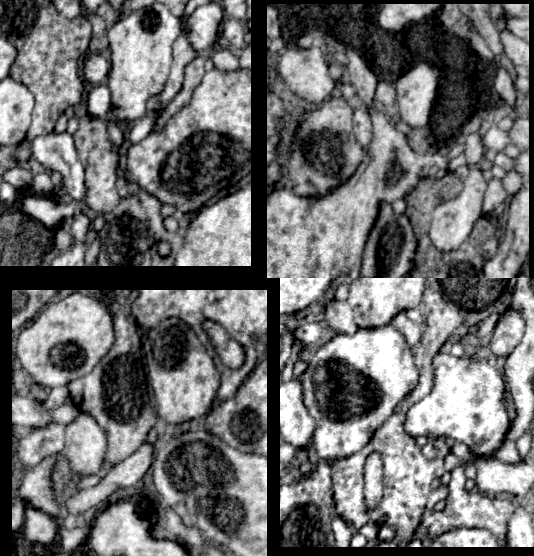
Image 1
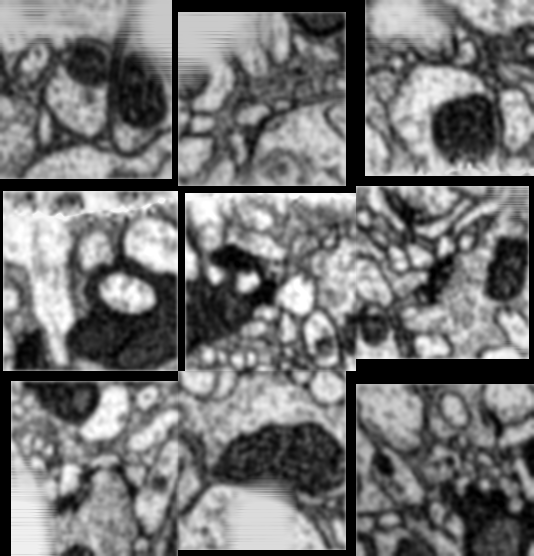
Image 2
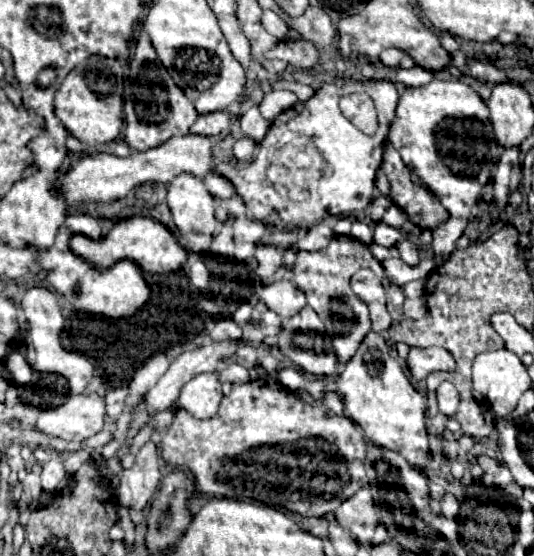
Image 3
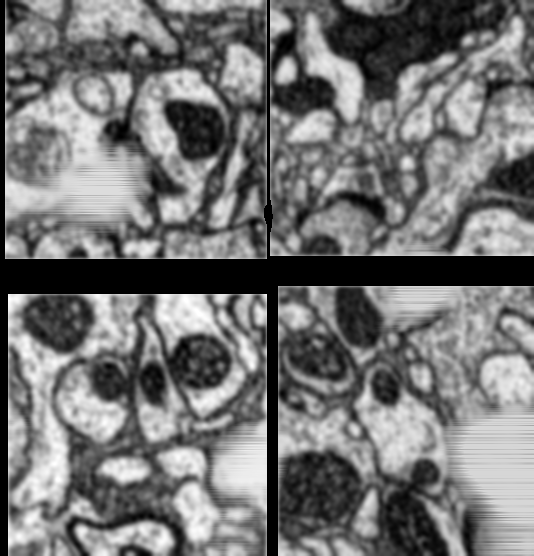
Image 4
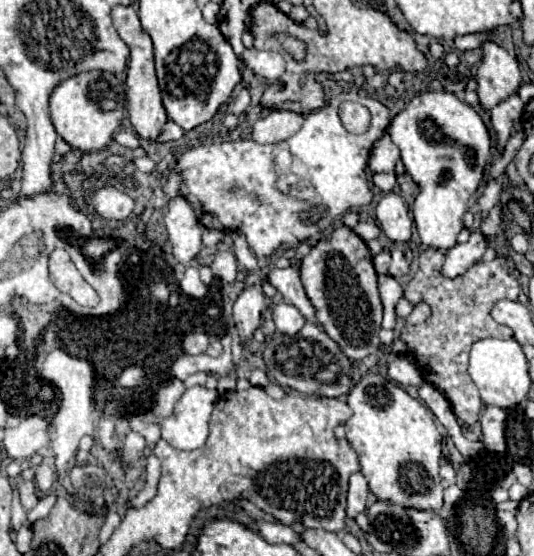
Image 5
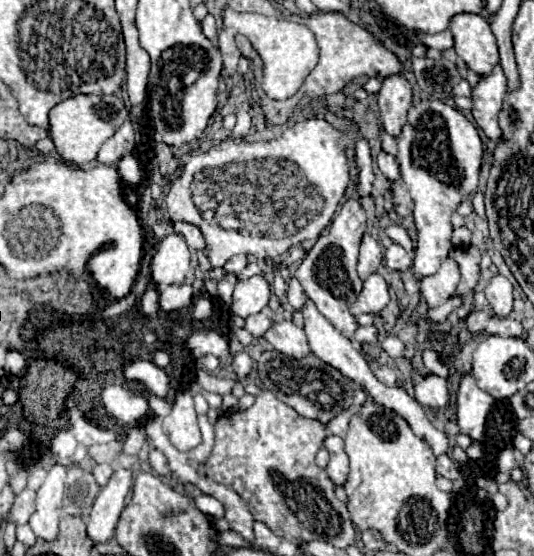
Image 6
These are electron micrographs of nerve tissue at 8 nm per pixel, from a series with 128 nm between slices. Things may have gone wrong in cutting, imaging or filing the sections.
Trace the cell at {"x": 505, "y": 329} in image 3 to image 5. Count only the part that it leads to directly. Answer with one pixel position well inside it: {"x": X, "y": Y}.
{"x": 512, "y": 314}

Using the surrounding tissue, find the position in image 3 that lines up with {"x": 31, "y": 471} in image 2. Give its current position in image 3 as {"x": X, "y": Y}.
{"x": 13, "y": 461}

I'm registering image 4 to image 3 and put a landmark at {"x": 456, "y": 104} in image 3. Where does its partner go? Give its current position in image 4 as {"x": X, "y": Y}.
{"x": 193, "y": 84}

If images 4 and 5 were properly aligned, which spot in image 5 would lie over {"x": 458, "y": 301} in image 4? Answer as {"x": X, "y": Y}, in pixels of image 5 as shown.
{"x": 448, "y": 293}

